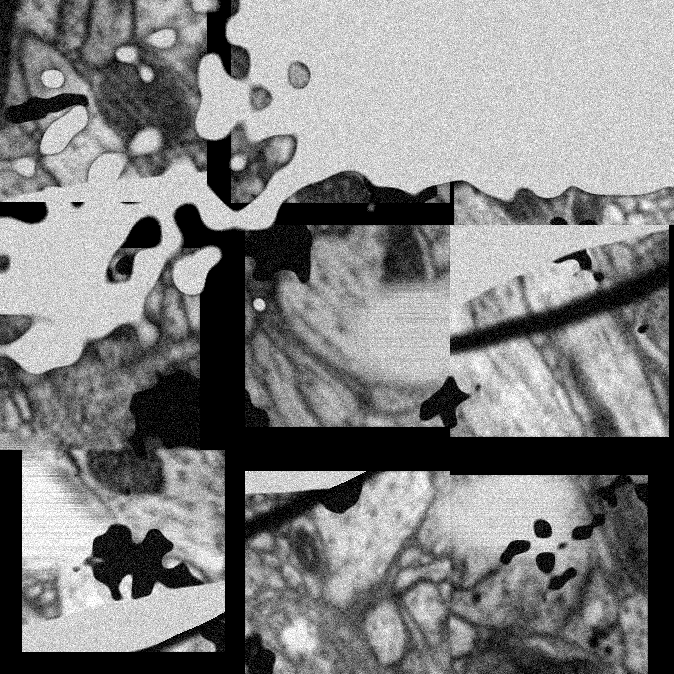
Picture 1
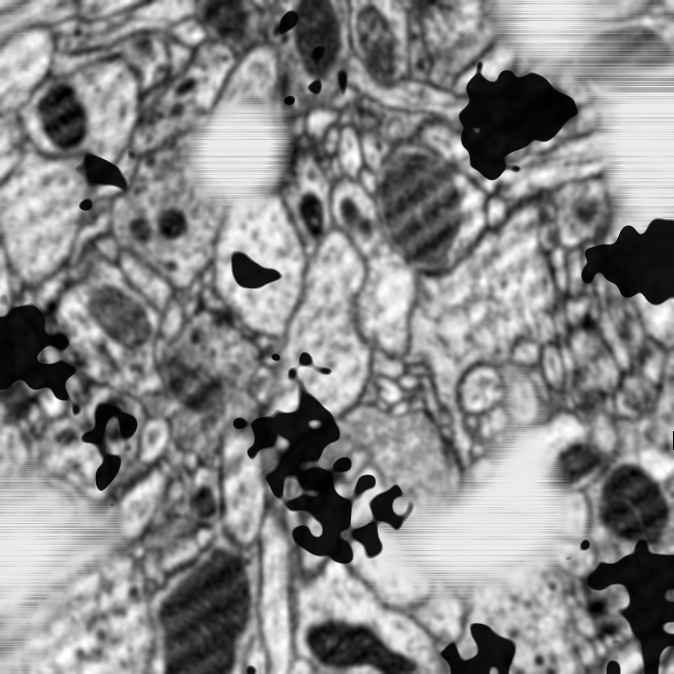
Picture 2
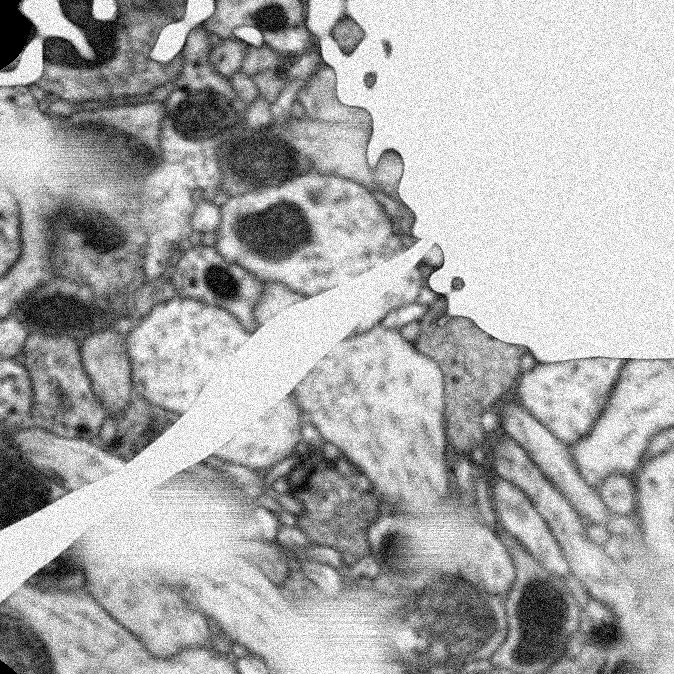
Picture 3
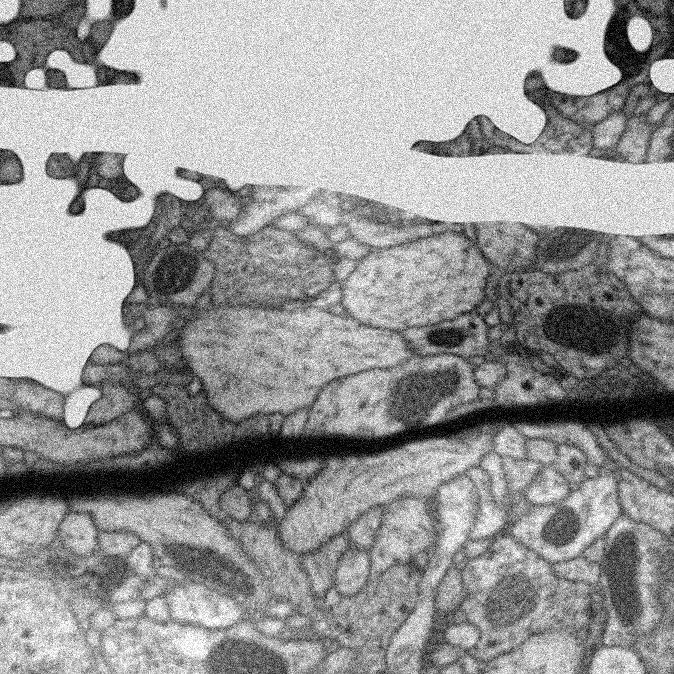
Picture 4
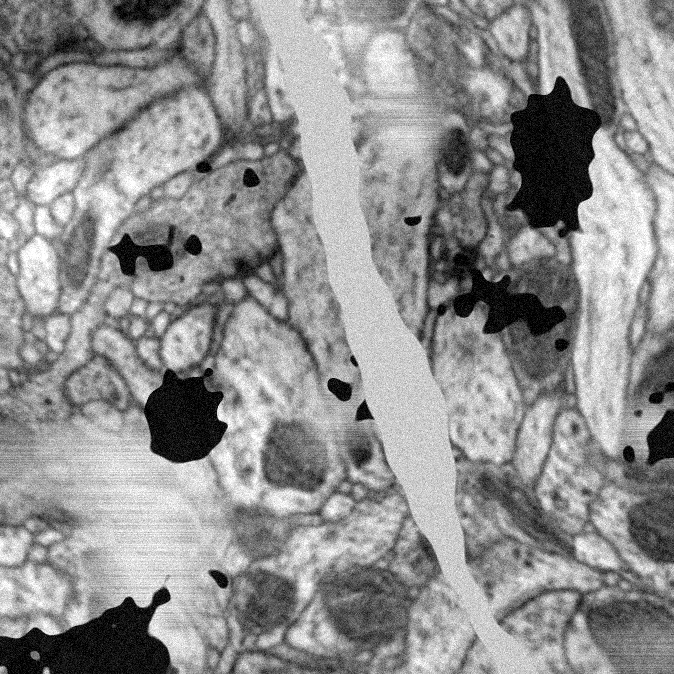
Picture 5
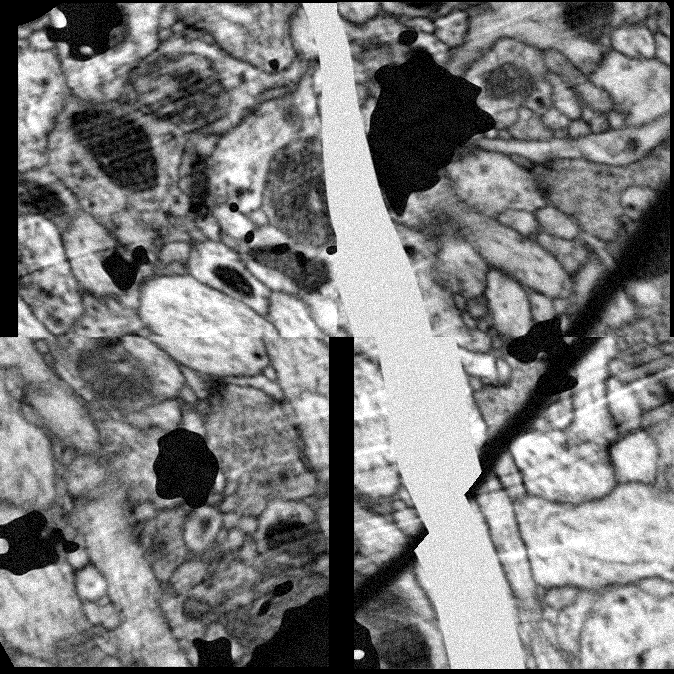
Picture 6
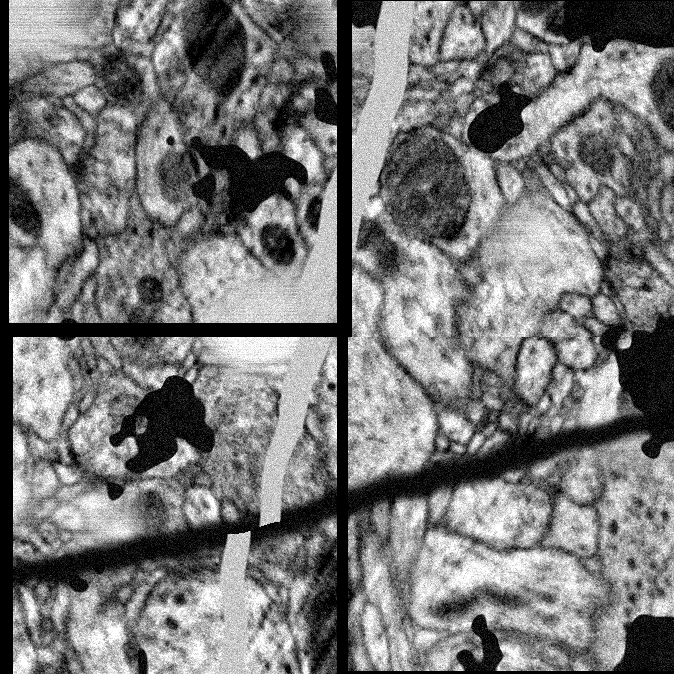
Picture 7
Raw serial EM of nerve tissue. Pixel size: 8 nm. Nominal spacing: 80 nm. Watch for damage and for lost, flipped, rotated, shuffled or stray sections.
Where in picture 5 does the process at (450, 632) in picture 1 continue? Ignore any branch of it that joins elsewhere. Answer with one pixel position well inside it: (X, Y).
(592, 550)

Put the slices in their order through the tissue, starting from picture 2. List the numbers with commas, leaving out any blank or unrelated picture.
2, 7, 6, 4, 3, 5, 1

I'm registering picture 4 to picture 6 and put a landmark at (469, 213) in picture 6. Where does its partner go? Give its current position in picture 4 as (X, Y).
(381, 487)

